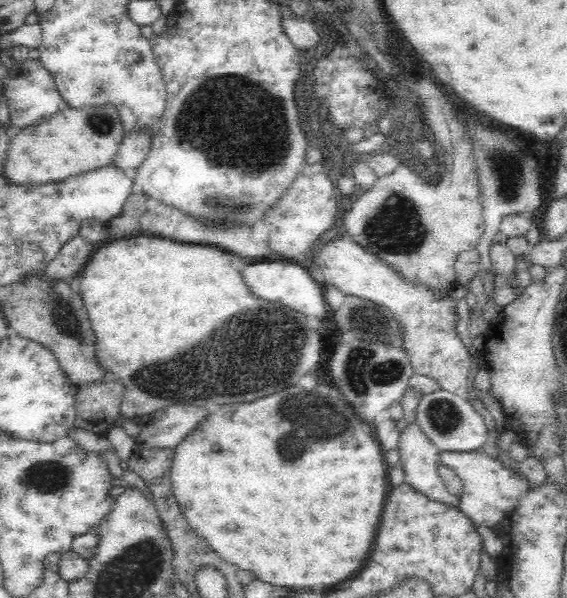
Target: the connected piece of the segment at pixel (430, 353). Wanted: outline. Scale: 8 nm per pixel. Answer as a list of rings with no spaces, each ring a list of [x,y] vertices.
[[[348,237],[331,240],[311,257],[315,257],[313,261],[323,272],[324,283],[339,287],[347,295],[379,303],[393,313],[403,339],[401,347],[410,355],[415,373],[437,380],[441,388],[447,391],[467,395],[467,377],[472,358],[457,329],[461,317],[457,315],[457,299],[451,297],[451,289],[441,292],[425,282],[407,278],[399,268],[395,268],[395,264],[389,264]]]

